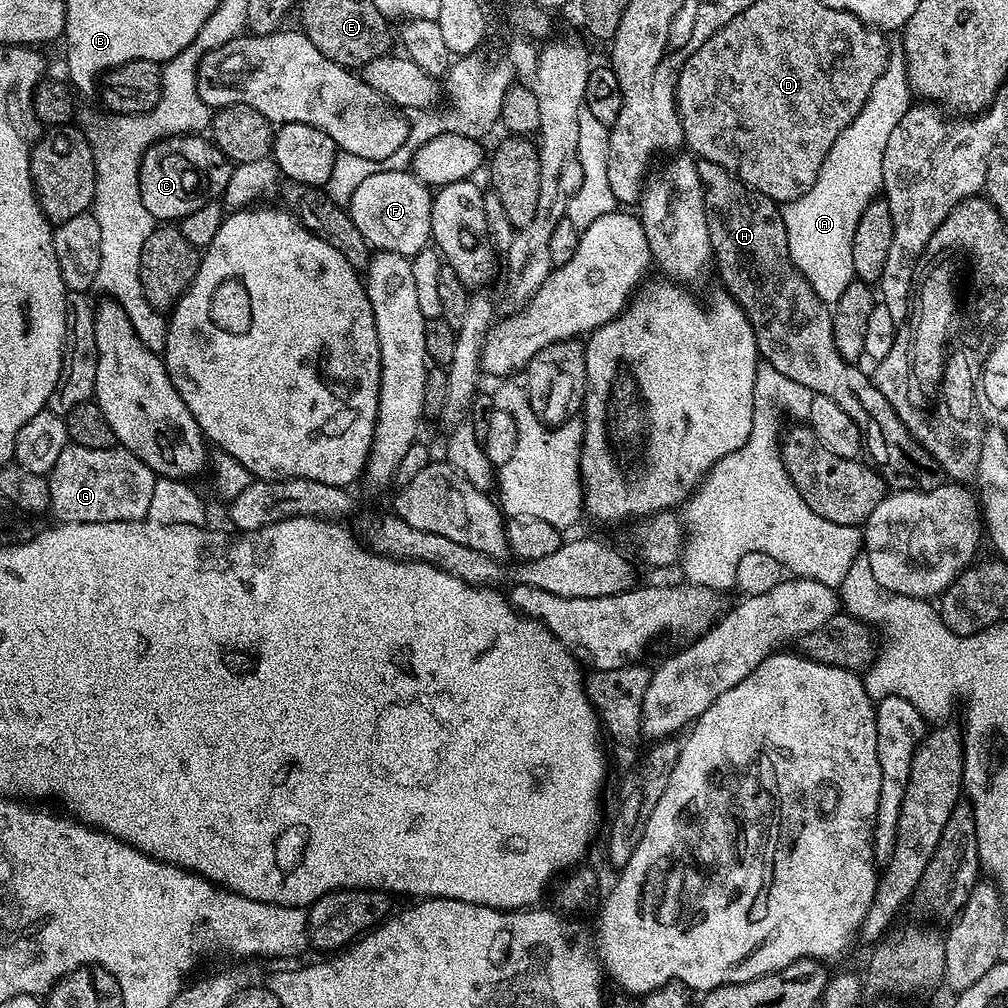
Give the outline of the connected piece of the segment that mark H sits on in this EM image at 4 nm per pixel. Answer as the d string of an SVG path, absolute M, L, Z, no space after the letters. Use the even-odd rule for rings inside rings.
M697 159L696 170L698 172L698 178L704 187L704 209L706 210L706 222L708 223L708 229L710 230L710 242L712 243L712 250L714 253L714 266L716 264L717 268L720 270L720 278L725 284L723 284L723 287L726 289L728 295L733 296L734 299L740 303L740 307L743 308L746 315L748 315L748 321L750 322L750 326L754 332L754 338L756 339L757 353L759 353L767 363L774 365L780 374L786 374L786 378L790 378L794 382L806 386L815 395L825 396L834 402L838 402L838 406L842 406L842 410L846 410L846 414L850 414L850 418L854 418L854 422L860 431L860 437L864 440L863 451L866 453L866 456L868 452L869 457L867 456L867 459L871 461L876 471L883 476L885 485L887 485L889 489L903 490L905 492L925 492L926 490L937 488L939 484L945 483L945 473L941 471L939 467L934 466L932 456L926 451L923 443L921 443L917 437L916 440L912 437L911 430L904 425L905 421L897 416L894 406L890 406L890 402L886 402L886 394L882 394L882 390L878 390L872 384L871 375L869 375L867 371L863 372L862 369L856 368L860 366L844 360L842 354L838 354L838 350L834 346L831 307L825 304L823 300L820 300L818 294L814 294L814 290L810 284L806 282L804 275L793 266L792 259L788 256L788 239L786 238L786 226L784 225L784 213L781 205L770 197L763 196L761 192L754 191L753 188L742 183L737 176L731 176L727 170L714 162Z

